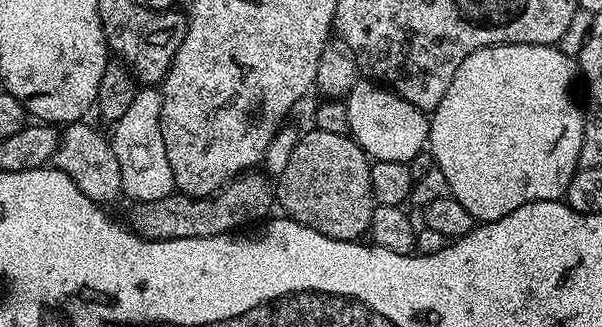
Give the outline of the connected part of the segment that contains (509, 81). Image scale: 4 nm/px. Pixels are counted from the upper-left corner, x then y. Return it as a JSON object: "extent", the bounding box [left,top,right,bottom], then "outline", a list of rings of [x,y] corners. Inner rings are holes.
{"extent":[429,42,584,223],"outline":[[[508,42],[502,46],[486,46],[461,60],[461,68],[453,72],[453,81],[445,88],[445,96],[441,104],[429,114],[429,151],[434,158],[434,165],[445,172],[445,180],[449,180],[450,197],[456,198],[475,217],[476,223],[501,220],[501,216],[509,216],[517,208],[530,202],[558,202],[564,197],[573,180],[573,172],[577,168],[577,160],[583,143],[584,111],[575,103],[575,78],[577,82],[577,62],[572,55],[563,53],[558,45],[534,46],[520,42]]]}

